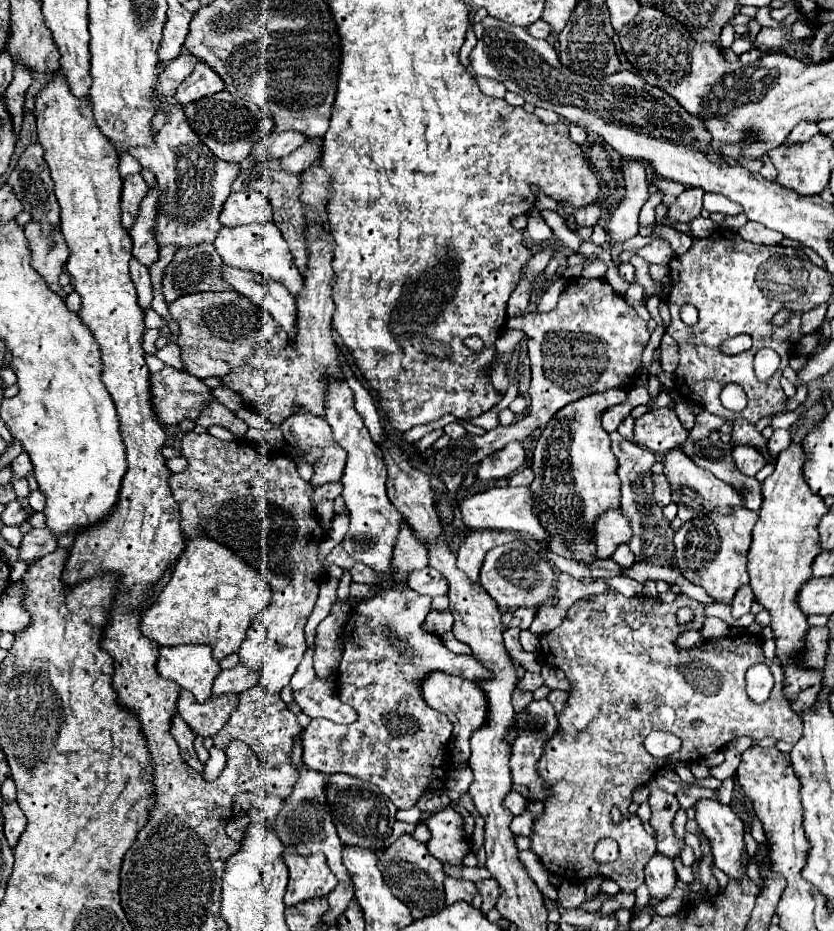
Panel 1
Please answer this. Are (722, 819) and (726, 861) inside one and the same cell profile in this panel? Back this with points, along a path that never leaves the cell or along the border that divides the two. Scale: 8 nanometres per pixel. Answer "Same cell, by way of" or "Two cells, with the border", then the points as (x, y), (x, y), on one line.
Same cell, by way of (726, 834), (734, 853)

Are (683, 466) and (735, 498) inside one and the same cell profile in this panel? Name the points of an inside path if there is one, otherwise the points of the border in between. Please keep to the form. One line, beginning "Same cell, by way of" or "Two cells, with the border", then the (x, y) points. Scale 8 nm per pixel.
Same cell, by way of (710, 481)

